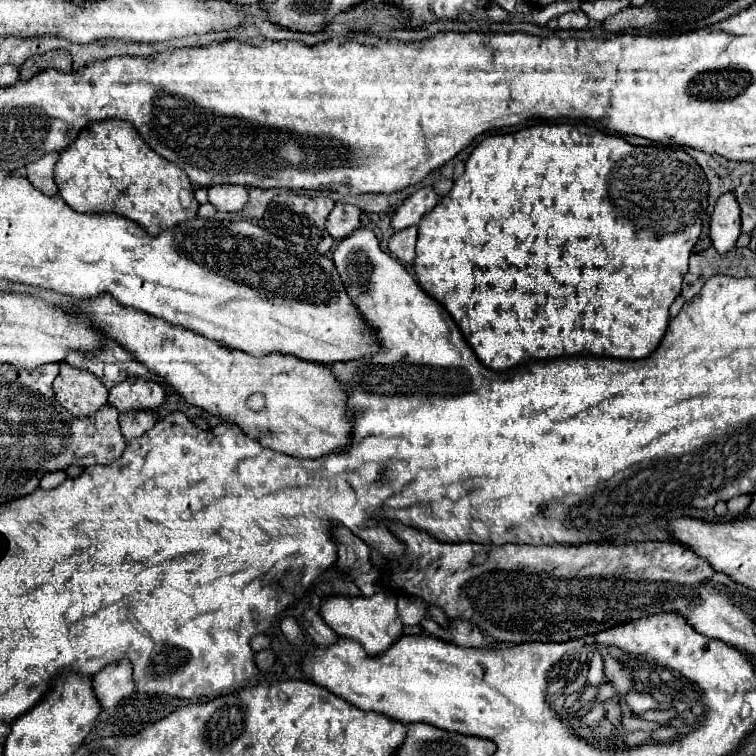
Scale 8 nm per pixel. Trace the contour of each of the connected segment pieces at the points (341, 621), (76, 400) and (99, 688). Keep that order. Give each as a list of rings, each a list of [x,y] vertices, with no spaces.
[[[381,590],[369,598],[365,598],[365,596],[355,596],[355,598],[335,596],[335,598],[327,598],[321,604],[321,618],[339,636],[359,642],[369,656],[379,656],[379,654],[387,652],[403,636],[403,624],[397,614],[395,602],[397,602],[395,596],[387,590]]]
[[[59,362],[59,374],[53,382],[53,390],[63,408],[73,416],[87,416],[107,404],[107,388],[95,374]]]
[[[121,660],[121,662],[109,664],[107,668],[103,668],[93,676],[93,692],[103,710],[113,708],[135,690],[131,672],[133,672],[131,662]]]

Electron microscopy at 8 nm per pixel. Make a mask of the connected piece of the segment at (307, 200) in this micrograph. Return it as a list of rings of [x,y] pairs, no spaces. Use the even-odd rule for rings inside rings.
[[[281,194],[275,196],[273,202],[269,204],[265,212],[265,228],[269,228],[271,234],[291,242],[291,244],[303,244],[307,252],[319,252],[319,254],[329,254],[337,240],[327,232],[327,216],[335,202],[327,196],[299,196],[299,194]]]

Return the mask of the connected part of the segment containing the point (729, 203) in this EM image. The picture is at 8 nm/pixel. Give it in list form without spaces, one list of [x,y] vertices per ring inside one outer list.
[[[731,192],[723,194],[711,214],[711,242],[717,252],[729,252],[741,234],[739,204]]]

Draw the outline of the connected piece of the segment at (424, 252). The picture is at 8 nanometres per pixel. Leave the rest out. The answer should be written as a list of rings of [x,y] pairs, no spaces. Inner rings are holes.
[[[536,125],[507,134],[487,136],[469,156],[465,174],[455,180],[451,192],[423,216],[417,238],[415,276],[419,286],[453,316],[477,358],[495,372],[505,372],[527,360],[561,356],[607,356],[623,360],[647,358],[665,336],[669,306],[681,292],[691,250],[701,234],[701,214],[707,208],[707,178],[699,164],[681,149],[669,146],[633,146],[625,138],[605,136],[585,125]]]

